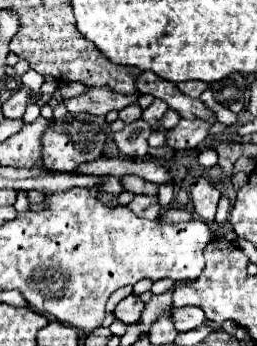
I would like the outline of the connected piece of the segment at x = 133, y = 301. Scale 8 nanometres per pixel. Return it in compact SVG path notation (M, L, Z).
M131 294L131 296L127 296L125 300L121 300L117 304L117 308L113 310L113 314L115 314L117 320L121 320L125 324L135 324L135 322L139 322L143 308L145 308L145 304L139 300L139 296Z

